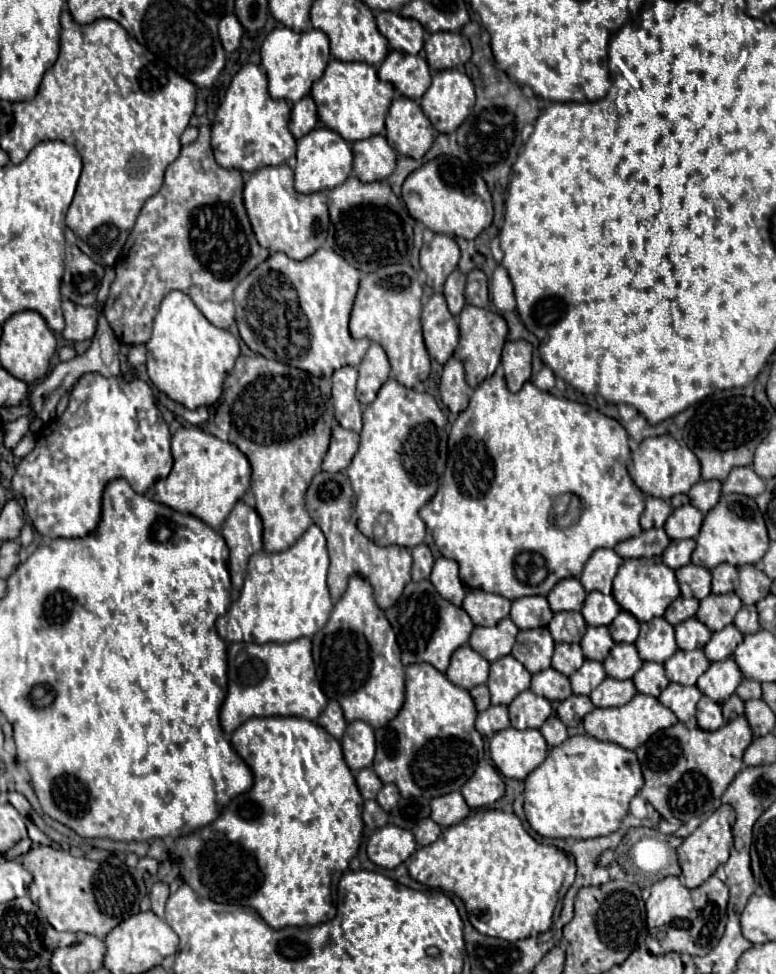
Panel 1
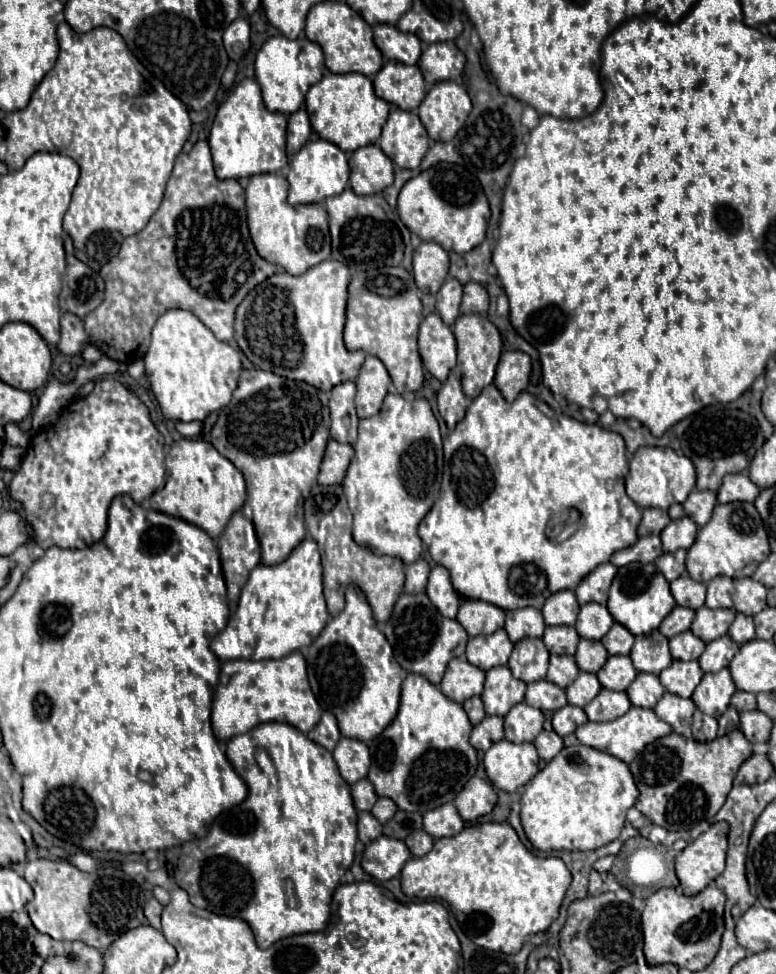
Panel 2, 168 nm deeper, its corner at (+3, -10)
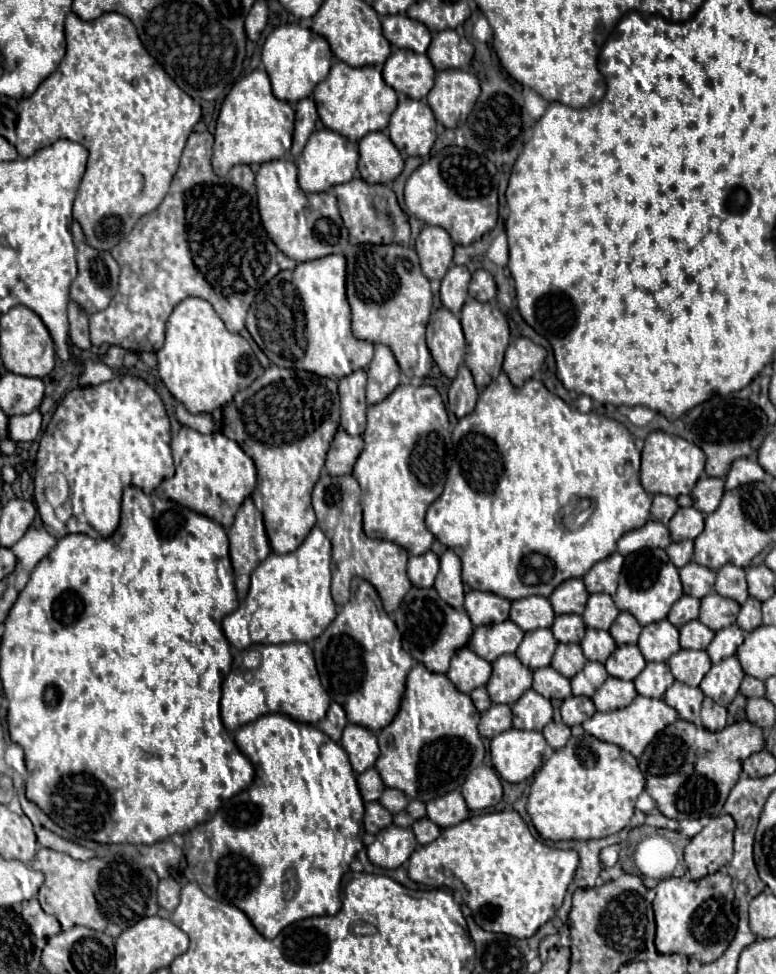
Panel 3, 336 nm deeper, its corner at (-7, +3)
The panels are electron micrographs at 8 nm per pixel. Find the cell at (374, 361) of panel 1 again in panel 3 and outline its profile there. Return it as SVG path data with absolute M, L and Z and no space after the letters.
M383 344L375 346L375 356L367 368L367 406L385 400L399 386L399 366L391 350Z

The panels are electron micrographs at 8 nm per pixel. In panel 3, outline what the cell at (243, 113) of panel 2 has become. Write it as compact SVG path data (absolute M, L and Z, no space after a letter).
M253 70L249 76L239 80L225 96L213 144L213 170L223 176L237 164L263 164L269 160L283 158L291 148L295 110L273 96L269 76L265 70Z

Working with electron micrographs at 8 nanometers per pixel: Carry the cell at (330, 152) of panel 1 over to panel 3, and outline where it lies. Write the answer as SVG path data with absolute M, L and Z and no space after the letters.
M317 130L311 134L303 154L297 160L298 184L303 192L327 192L337 184L345 184L353 178L359 162L359 152L353 142L333 130Z

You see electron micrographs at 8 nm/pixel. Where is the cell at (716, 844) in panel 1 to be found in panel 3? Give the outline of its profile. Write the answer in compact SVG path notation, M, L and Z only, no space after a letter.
M729 814L713 818L685 848L685 864L691 880L699 880L727 866L733 858L735 822Z

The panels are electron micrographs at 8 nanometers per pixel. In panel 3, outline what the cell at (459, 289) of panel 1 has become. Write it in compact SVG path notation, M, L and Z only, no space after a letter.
M455 264L447 270L445 278L441 280L441 292L439 292L441 302L455 316L459 316L459 312L465 304L469 280L471 280L471 272L465 266L455 266Z

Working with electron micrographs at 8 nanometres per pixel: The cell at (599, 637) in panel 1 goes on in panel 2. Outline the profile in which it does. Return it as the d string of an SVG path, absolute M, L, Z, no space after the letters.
M581 639L579 641L575 661L577 661L581 671L597 673L605 665L607 657L609 657L609 653L601 641L593 641L593 639Z

